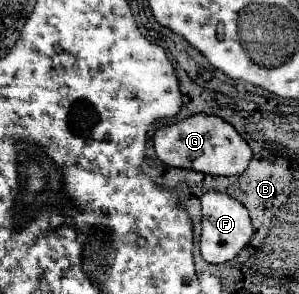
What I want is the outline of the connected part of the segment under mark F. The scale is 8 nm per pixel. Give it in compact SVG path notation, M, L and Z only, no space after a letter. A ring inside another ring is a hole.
M209 190L201 196L201 206L203 206L203 218L201 220L201 256L209 264L221 264L227 260L233 260L247 244L251 244L253 238L253 222L249 218L247 208L235 200L229 194Z

